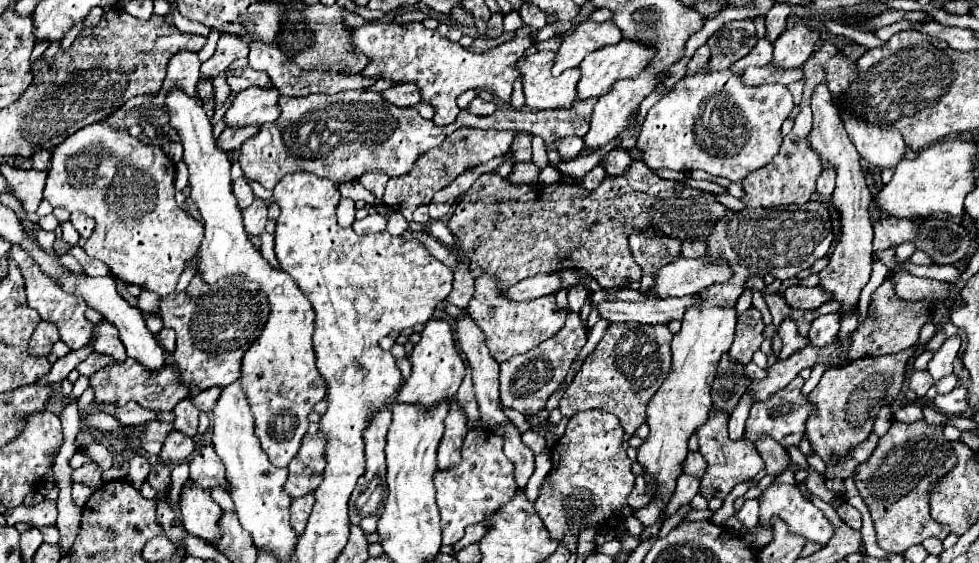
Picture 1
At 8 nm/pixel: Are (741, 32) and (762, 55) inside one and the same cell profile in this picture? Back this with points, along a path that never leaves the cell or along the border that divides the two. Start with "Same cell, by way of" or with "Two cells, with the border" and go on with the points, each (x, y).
Two cells, with the border (730, 68), (736, 61), (742, 60), (746, 55), (749, 55), (759, 39)

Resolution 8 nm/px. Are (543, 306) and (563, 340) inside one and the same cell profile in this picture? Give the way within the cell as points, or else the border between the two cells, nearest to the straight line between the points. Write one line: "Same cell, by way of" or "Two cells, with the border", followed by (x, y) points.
Two cells, with the border (499, 364), (511, 359), (514, 355), (526, 353), (526, 351), (530, 351), (530, 349), (539, 345), (542, 341), (553, 337), (564, 327), (567, 312)

